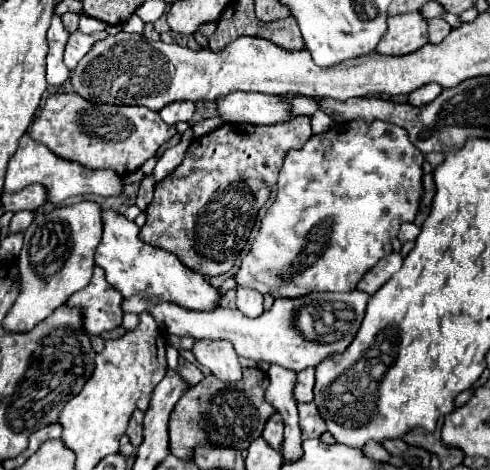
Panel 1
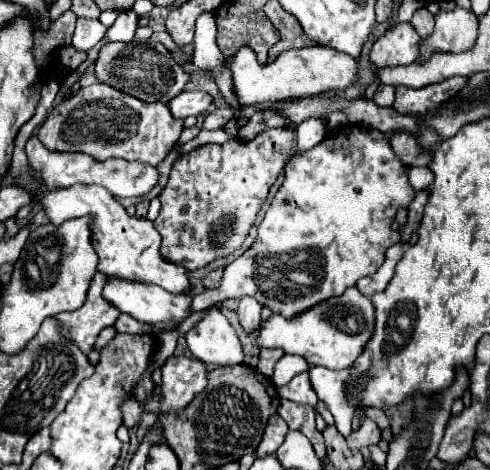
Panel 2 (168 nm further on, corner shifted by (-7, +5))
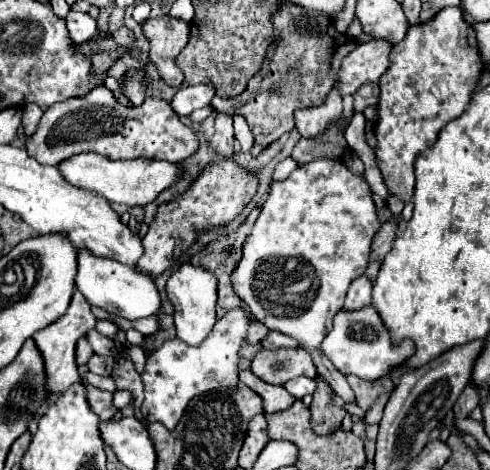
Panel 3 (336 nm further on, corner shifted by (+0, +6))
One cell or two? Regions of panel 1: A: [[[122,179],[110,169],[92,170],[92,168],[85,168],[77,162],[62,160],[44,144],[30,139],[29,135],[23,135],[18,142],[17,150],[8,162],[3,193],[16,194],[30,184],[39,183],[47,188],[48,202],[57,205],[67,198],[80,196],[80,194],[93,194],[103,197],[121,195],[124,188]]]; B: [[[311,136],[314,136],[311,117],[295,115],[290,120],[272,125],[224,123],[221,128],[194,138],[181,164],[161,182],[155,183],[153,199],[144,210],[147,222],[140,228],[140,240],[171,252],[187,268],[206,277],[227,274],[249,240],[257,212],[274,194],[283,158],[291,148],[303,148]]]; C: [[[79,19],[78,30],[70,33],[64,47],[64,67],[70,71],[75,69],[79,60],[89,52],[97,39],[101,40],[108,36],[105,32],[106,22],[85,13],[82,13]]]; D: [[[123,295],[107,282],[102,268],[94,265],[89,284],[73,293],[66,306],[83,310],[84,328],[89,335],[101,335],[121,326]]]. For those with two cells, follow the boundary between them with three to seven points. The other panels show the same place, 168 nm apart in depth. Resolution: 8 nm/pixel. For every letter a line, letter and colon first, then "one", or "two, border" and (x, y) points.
A: one
B: one
C: two, border (78, 28), (81, 32), (87, 34), (104, 31)
D: one

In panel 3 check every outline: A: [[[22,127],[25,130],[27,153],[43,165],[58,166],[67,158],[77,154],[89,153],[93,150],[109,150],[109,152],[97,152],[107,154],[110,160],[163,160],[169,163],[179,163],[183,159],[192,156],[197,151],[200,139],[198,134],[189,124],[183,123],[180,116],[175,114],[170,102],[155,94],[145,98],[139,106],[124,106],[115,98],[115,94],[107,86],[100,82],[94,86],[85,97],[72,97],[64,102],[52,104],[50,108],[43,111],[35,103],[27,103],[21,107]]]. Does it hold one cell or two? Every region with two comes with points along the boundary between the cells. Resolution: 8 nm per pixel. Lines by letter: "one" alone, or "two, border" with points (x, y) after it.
A: two, border (44, 111), (34, 132), (26, 139)

